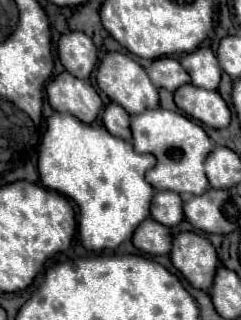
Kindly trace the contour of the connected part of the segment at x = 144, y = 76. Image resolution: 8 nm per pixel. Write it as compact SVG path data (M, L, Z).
M108 53L96 73L96 83L98 87L116 103L120 103L130 115L136 113L144 113L148 109L156 109L160 105L158 99L158 89L152 85L148 73L144 71L142 65L138 65L132 57L128 57L126 53Z

